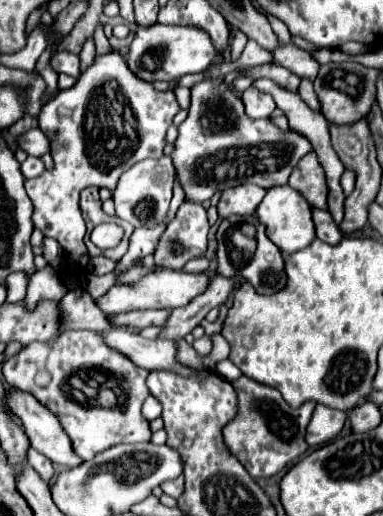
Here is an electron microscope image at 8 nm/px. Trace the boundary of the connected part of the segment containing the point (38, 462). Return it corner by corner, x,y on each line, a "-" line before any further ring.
29,446
29,450
27,450
27,460
29,460
29,464
35,468
35,472
37,472
45,482
49,482
49,480
53,478
55,470
53,470
51,460
45,458
45,456
41,456
33,446

